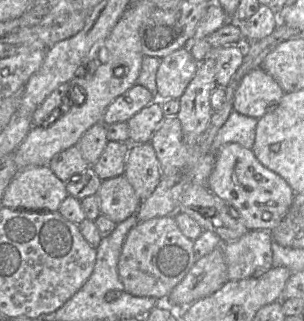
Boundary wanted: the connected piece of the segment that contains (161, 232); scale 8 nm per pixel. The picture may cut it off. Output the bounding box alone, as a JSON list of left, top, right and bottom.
[118,215,195,301]

